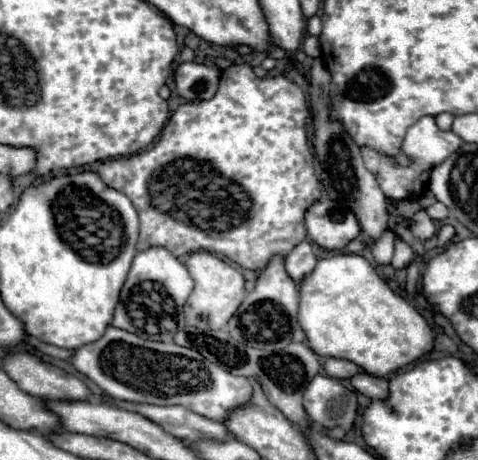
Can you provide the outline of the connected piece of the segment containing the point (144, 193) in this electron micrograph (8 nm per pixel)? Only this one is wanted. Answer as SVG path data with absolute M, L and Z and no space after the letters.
M230 65L228 69L222 71L220 77L220 87L216 91L216 95L208 101L192 101L192 103L182 103L172 117L168 119L158 143L148 149L148 151L140 151L132 157L122 157L122 159L112 159L112 161L104 161L98 167L98 175L100 179L108 185L114 187L116 191L124 193L132 205L138 211L140 217L140 237L138 237L138 251L150 249L150 247L166 247L168 251L172 251L172 255L182 257L194 251L210 251L210 253L218 253L228 257L230 261L238 263L244 269L252 269L252 271L262 271L266 267L266 263L274 257L274 255L282 255L286 257L300 241L306 239L306 225L304 225L304 215L306 211L320 199L322 195L322 185L314 173L314 165L312 165L312 153L308 149L308 141L306 141L306 119L308 119L308 109L306 109L306 99L302 89L292 83L290 79L286 79L284 75L278 77L266 77L260 79L254 75L250 65Z

